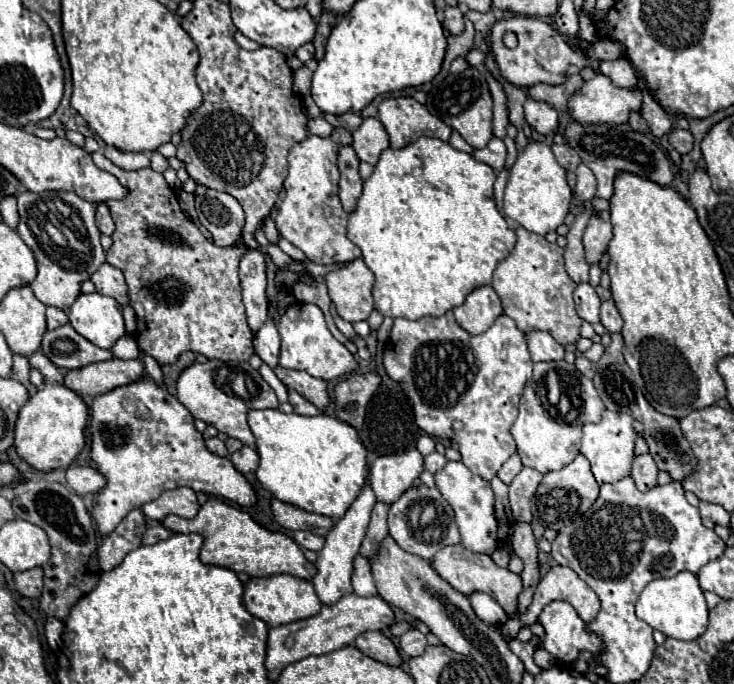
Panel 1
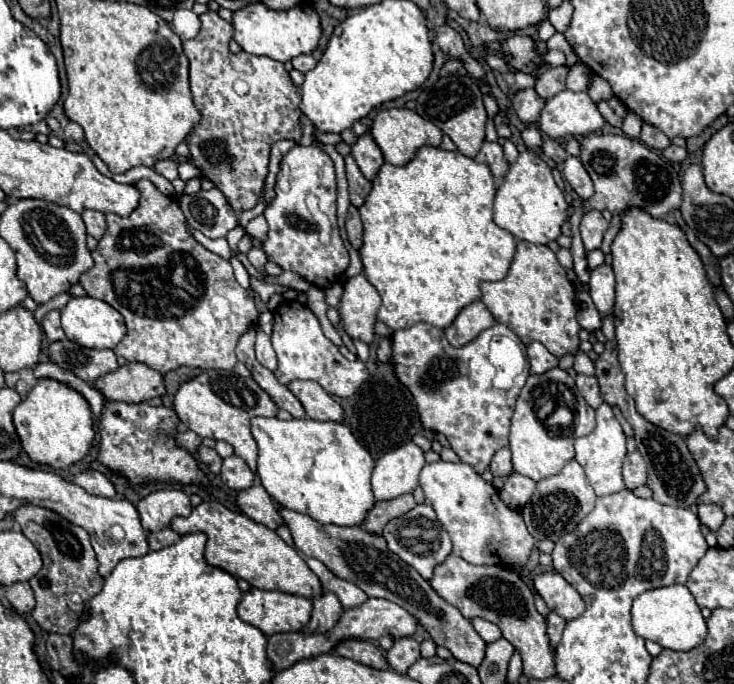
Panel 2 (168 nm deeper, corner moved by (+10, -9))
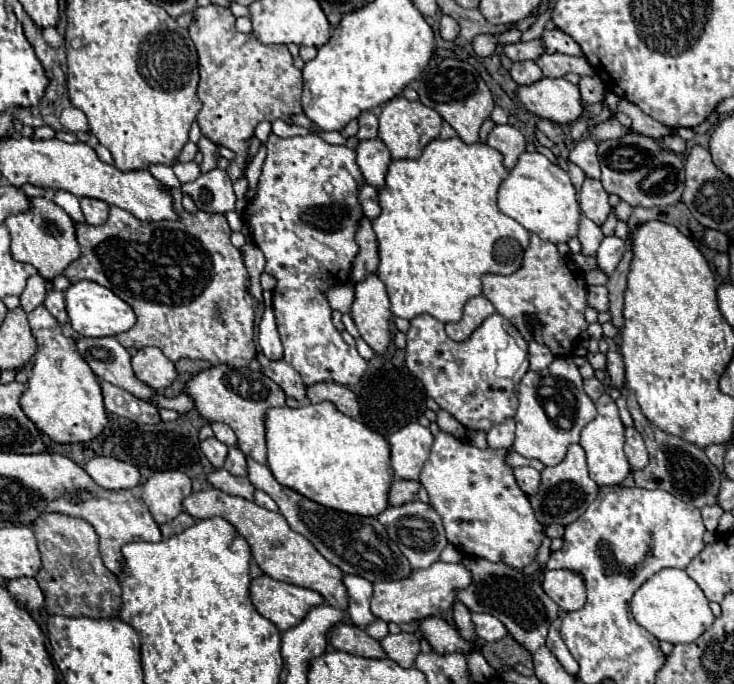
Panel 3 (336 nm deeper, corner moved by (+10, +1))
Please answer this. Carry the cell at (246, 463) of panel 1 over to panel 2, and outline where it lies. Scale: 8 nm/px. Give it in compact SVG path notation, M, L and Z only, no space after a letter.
M232 455L232 457L224 459L220 477L228 487L232 487L236 491L248 489L254 483L254 473L248 469L248 465L238 455Z

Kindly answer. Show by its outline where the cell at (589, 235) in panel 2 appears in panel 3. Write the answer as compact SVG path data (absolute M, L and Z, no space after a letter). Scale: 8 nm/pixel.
M584 179L578 197L582 213L590 217L596 225L602 225L610 213L610 203L608 193L602 189L600 179Z

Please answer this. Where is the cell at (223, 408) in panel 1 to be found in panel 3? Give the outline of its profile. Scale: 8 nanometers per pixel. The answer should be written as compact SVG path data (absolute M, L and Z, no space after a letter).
M218 365L206 371L200 371L194 379L188 381L186 389L188 395L194 397L196 409L202 417L208 421L220 421L234 429L238 437L238 449L244 455L250 455L258 463L266 463L266 411L270 407L284 407L284 391L270 381L264 373L254 373L248 367L230 367L230 365Z

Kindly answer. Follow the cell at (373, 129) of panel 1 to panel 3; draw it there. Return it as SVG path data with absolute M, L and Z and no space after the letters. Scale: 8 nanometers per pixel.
M370 139L370 141L360 141L358 149L358 167L366 179L368 185L376 187L376 189L382 189L384 187L384 179L386 179L386 171L388 171L388 165L392 161L390 157L390 151L386 149L386 145L380 141L380 139Z

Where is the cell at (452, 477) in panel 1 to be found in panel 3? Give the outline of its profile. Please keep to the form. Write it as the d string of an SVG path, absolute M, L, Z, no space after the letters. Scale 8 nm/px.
M440 431L422 467L420 483L430 495L430 505L442 517L448 543L460 553L524 569L536 559L544 539L544 525L536 521L528 495L518 489L514 471L506 463L508 455L510 449L478 449Z

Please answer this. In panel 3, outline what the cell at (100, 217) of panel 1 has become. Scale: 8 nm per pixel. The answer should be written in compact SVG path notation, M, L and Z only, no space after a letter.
M82 197L80 205L82 205L82 211L84 211L86 223L90 223L90 225L102 225L108 219L108 211L110 211L108 203L104 203L100 199Z

